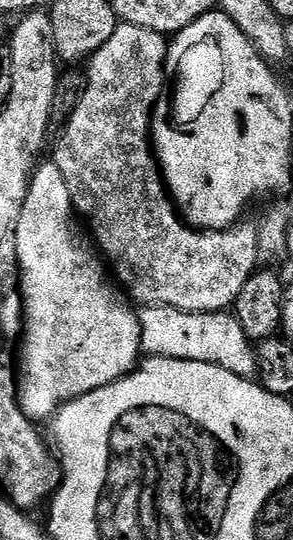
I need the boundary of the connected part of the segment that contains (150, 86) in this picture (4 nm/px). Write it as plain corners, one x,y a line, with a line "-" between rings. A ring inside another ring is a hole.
122,23
116,27
109,43
86,62
85,84
75,109
62,126
63,134
55,145
53,160
65,179
76,214
89,226
98,252
132,302
140,301
143,307
164,305
190,313
222,313
234,306
241,287
245,287
260,264
261,233
247,219
230,229
196,229
187,224
167,192
151,139
151,114
165,93
163,72
169,69
168,44
164,34
145,27

